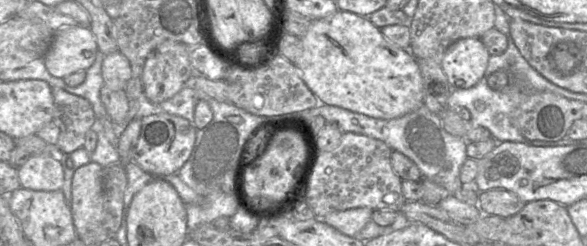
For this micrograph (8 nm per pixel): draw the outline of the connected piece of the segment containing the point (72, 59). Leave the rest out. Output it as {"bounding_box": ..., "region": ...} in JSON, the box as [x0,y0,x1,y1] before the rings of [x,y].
{"bounding_box":[44,25,98,78],"region":[[[75,25],[57,30],[44,56],[48,72],[63,78],[77,71],[86,71],[95,61],[98,46],[90,28]]]}

